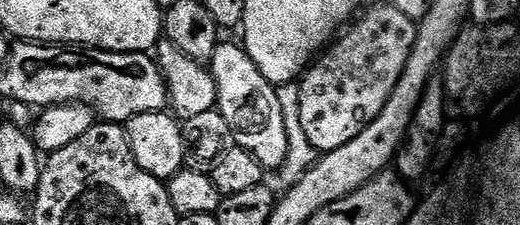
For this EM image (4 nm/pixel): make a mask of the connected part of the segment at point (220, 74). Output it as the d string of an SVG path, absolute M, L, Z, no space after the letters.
M219 41L208 59L208 71L214 81L216 109L224 120L233 145L252 155L263 171L274 170L286 158L286 130L270 99L272 87L262 79L256 64L237 41Z

